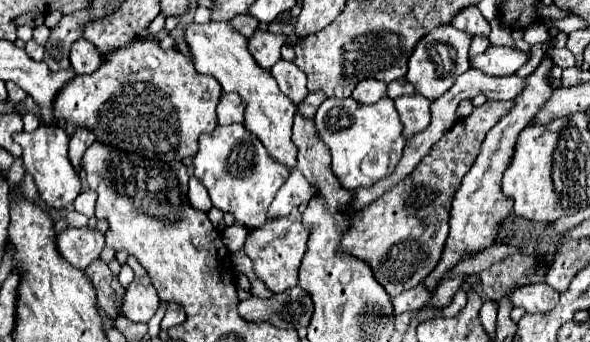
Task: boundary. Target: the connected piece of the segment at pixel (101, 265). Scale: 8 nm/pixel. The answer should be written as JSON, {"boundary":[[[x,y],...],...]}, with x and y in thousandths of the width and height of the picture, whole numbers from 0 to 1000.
{"boundary":[[[161,760],[147,778],[144,807],[158,825],[161,854],[164,854],[164,883],[178,906],[178,918],[185,930],[192,930],[192,918],[205,918],[205,906],[195,901],[195,883],[208,871],[208,842],[202,819],[188,801],[185,778],[175,760]]]}

